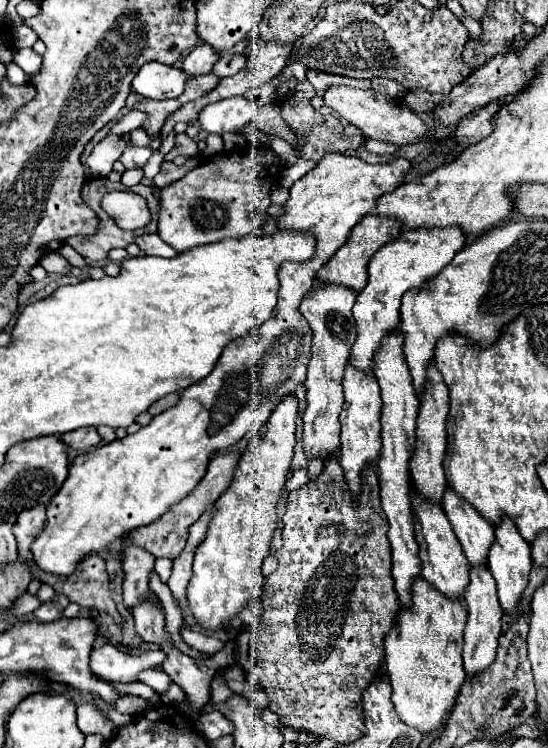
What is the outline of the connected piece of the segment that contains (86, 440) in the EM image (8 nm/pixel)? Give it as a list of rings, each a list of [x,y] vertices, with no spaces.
[[[79,428],[75,432],[65,432],[61,436],[61,440],[73,448],[73,450],[79,450],[79,452],[87,452],[89,448],[95,448],[101,444],[101,438],[97,434],[95,428]]]

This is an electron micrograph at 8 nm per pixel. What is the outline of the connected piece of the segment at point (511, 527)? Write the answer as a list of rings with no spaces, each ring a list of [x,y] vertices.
[[[503,520],[503,524],[495,526],[495,544],[491,544],[491,552],[487,556],[489,570],[493,578],[497,580],[497,592],[499,592],[499,602],[503,610],[515,610],[519,604],[519,598],[527,586],[529,570],[531,570],[531,552],[529,544],[519,536],[515,524],[511,520]]]

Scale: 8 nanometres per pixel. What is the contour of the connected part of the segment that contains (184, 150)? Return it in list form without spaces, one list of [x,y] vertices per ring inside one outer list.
[[[177,134],[175,136],[175,146],[169,154],[164,156],[164,160],[172,162],[177,156],[185,156],[185,158],[193,158],[199,154],[199,148],[197,148],[197,142],[191,140],[187,134]]]

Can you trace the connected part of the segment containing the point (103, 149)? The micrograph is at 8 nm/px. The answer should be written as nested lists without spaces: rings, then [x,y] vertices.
[[[105,136],[85,160],[85,178],[107,178],[113,170],[113,164],[119,160],[123,150],[127,148],[121,136]]]

